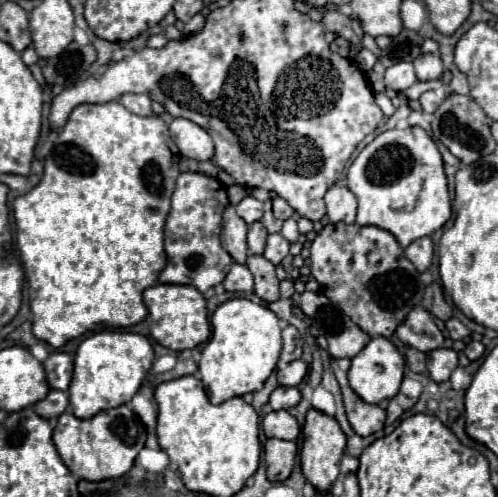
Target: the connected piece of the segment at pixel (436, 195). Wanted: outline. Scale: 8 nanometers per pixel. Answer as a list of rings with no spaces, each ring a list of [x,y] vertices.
[[[420,126],[378,134],[352,162],[346,182],[358,198],[356,224],[380,226],[392,232],[402,248],[440,230],[452,216],[442,156],[434,140]]]

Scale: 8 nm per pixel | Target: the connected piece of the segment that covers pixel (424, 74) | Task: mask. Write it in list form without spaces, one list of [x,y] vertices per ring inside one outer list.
[[[420,54],[414,60],[414,68],[416,68],[416,76],[426,82],[426,80],[438,80],[444,72],[444,64],[440,60],[440,56],[436,54]]]

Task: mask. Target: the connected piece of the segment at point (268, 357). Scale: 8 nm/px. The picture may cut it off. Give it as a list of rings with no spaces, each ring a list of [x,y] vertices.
[[[232,298],[218,306],[212,316],[212,336],[198,362],[200,380],[204,382],[212,404],[222,404],[234,396],[244,396],[264,386],[266,378],[276,368],[282,350],[280,332],[278,316],[272,314],[270,308],[254,304],[252,300]]]

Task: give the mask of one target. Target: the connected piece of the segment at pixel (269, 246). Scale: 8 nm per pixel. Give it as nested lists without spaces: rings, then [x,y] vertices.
[[[270,234],[264,248],[264,258],[268,258],[272,264],[280,264],[284,256],[288,256],[290,242],[282,234]]]

